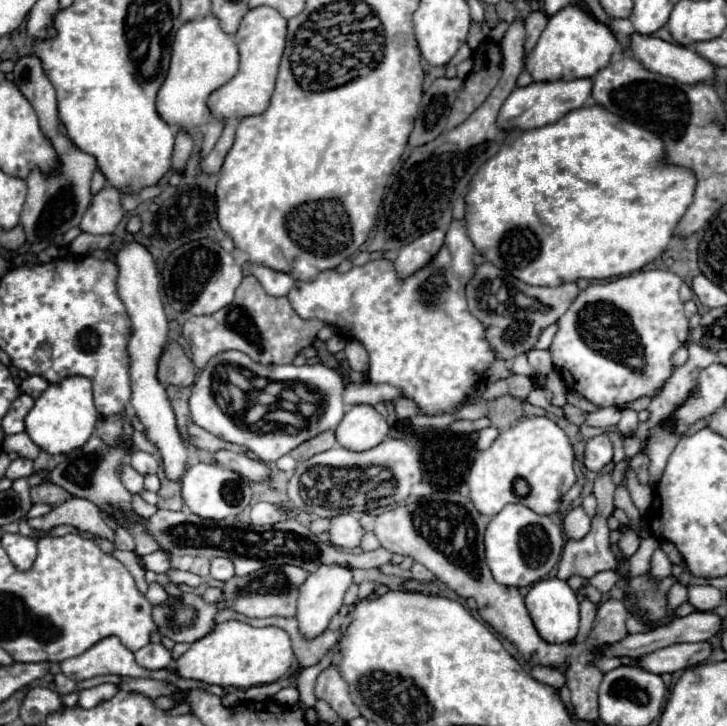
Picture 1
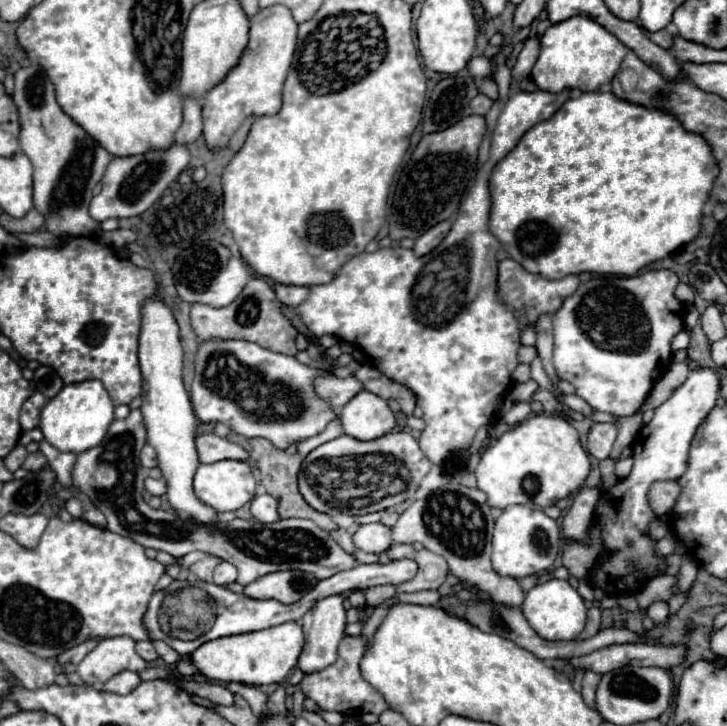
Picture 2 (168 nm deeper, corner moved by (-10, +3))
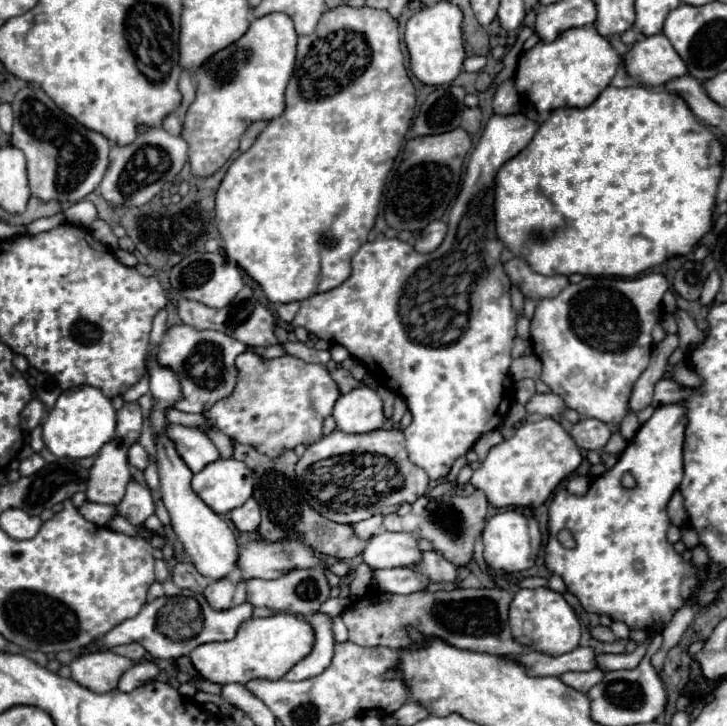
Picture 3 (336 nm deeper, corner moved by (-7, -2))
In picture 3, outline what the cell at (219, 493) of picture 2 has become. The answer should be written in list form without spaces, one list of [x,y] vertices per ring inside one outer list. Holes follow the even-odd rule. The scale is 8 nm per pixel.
[[[217,459],[193,475],[193,491],[219,515],[241,507],[253,493],[253,475],[237,459]]]

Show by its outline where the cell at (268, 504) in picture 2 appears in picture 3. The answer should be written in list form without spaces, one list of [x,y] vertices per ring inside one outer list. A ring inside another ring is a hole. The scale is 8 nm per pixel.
[[[253,497],[243,507],[231,511],[231,521],[239,531],[255,531],[255,527],[259,527],[259,519],[259,505]]]

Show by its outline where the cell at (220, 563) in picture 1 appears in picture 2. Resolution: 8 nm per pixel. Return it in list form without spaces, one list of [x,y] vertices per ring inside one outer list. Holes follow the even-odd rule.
[[[220,562],[214,570],[214,584],[220,584],[220,586],[226,586],[230,582],[236,580],[236,566],[230,564],[230,562]]]

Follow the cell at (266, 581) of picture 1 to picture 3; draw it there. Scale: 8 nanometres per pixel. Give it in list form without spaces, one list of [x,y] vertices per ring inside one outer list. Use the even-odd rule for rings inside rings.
[[[309,567],[309,569],[293,569],[285,573],[279,579],[249,579],[247,581],[247,601],[255,607],[267,607],[271,611],[287,611],[287,613],[299,613],[303,617],[311,617],[319,613],[319,607],[329,599],[329,583],[325,577],[325,571],[321,567]]]

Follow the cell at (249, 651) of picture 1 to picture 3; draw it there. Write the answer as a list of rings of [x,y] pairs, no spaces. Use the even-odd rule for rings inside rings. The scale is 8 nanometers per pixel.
[[[277,613],[245,621],[233,639],[203,643],[191,651],[191,663],[199,675],[213,683],[247,683],[247,679],[281,679],[295,663],[305,659],[315,643],[315,633],[309,621],[293,613]]]

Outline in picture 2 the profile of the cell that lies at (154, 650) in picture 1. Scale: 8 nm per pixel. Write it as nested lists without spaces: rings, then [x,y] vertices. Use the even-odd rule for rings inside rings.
[[[136,642],[136,652],[146,660],[146,662],[154,662],[158,658],[158,652],[154,650],[152,642]]]

